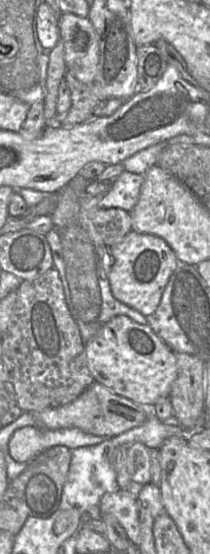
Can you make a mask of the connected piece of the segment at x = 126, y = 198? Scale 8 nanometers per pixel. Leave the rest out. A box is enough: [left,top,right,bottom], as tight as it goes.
[95,170,144,212]

